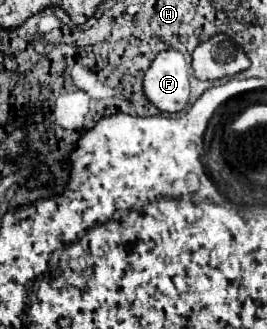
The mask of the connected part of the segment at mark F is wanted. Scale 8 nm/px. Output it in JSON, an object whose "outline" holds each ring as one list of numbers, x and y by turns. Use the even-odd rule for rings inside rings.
{"outline":[[159,52,143,78,147,100,161,112,181,112,189,102,189,74,189,66,181,52]]}

